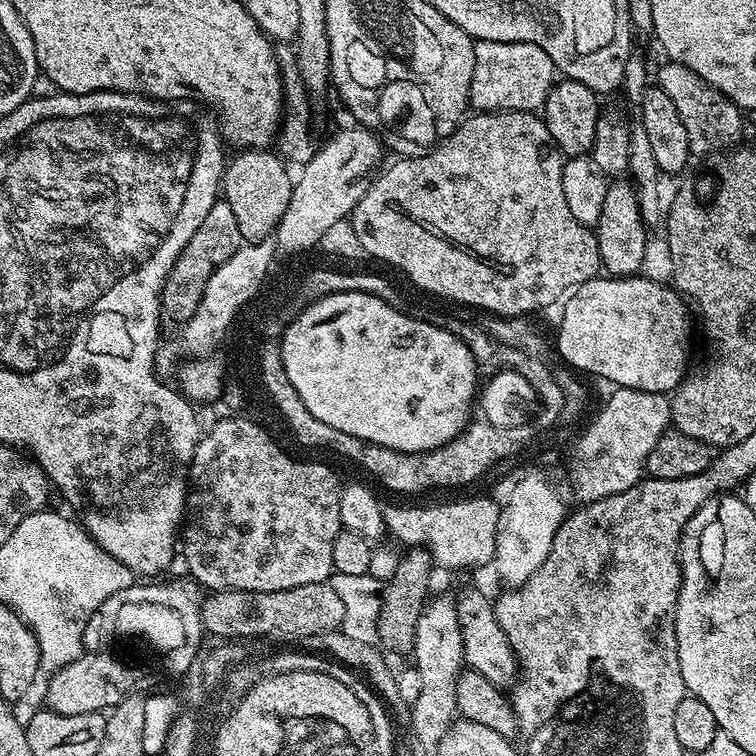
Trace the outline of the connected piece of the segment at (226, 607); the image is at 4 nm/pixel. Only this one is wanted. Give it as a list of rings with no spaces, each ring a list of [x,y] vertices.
[[[328,582],[294,586],[281,592],[212,592],[202,600],[205,633],[212,632],[225,641],[243,641],[243,636],[289,636],[307,642],[310,637],[335,632],[343,622],[342,599]]]

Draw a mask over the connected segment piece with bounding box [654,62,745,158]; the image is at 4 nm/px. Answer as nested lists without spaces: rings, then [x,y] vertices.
[[[664,62],[664,65],[654,72],[654,80],[661,90],[670,94],[670,102],[674,102],[678,115],[682,117],[693,157],[708,158],[713,154],[723,154],[741,143],[745,113],[737,104],[730,102],[726,94],[714,90],[714,86],[698,78],[694,70],[675,62]]]

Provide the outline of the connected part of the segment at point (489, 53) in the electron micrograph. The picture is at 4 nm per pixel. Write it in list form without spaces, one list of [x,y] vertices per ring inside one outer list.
[[[477,40],[472,45],[472,77],[470,78],[470,94],[468,103],[476,112],[531,112],[543,109],[546,98],[550,94],[552,85],[557,79],[558,73],[550,62],[550,54],[542,50],[542,46],[534,46],[530,42],[490,42],[489,40]]]

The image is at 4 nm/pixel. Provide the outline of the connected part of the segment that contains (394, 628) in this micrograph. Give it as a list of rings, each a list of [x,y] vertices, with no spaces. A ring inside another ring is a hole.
[[[419,546],[409,547],[396,564],[392,576],[381,593],[382,606],[376,622],[376,637],[379,647],[385,653],[411,653],[413,638],[416,636],[418,618],[424,611],[430,591],[430,576],[434,573],[432,556],[427,549]]]

